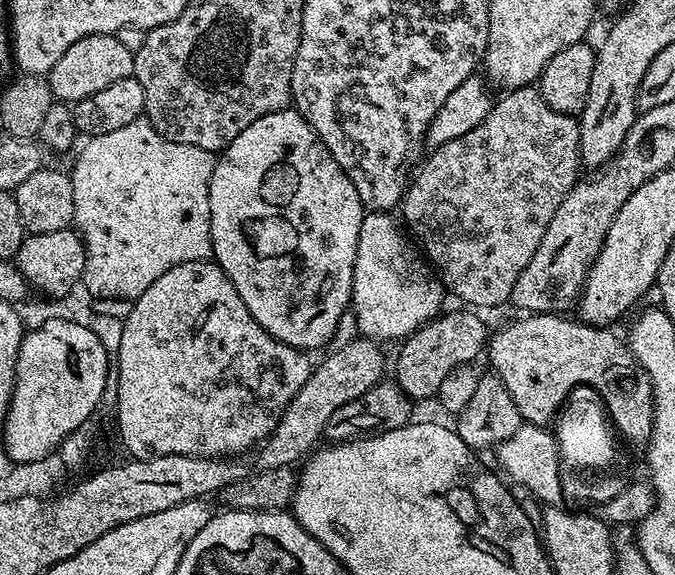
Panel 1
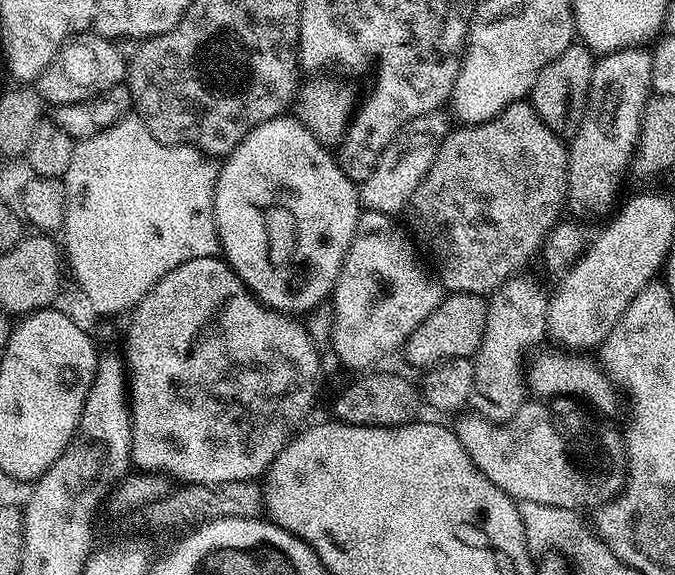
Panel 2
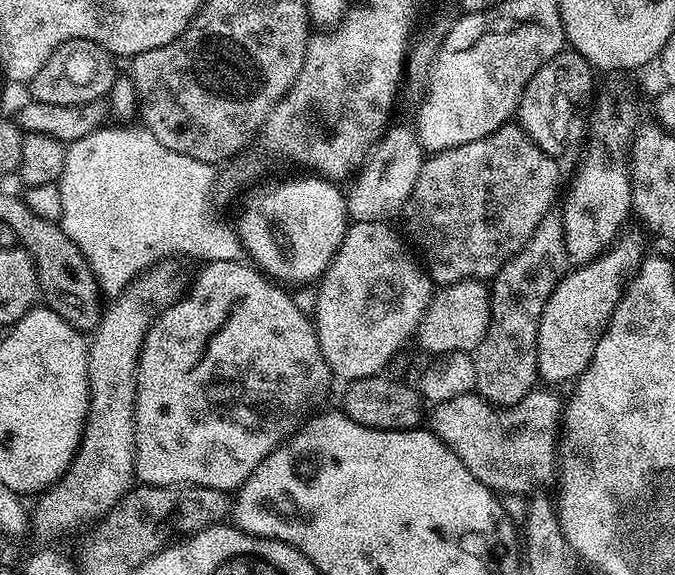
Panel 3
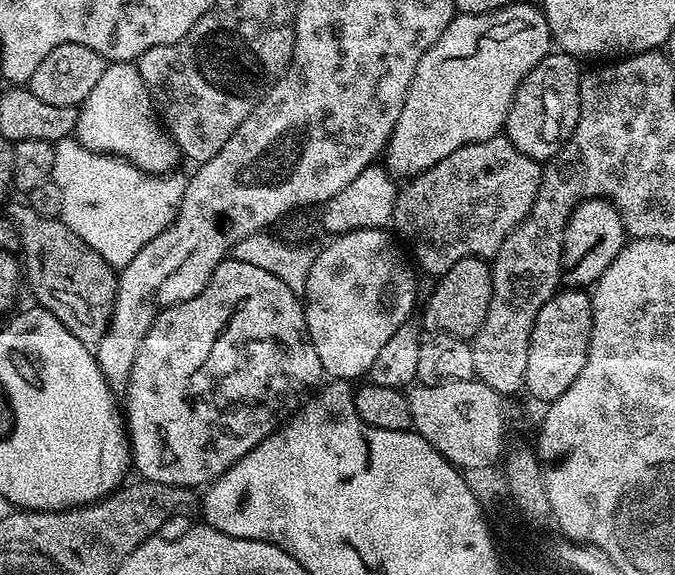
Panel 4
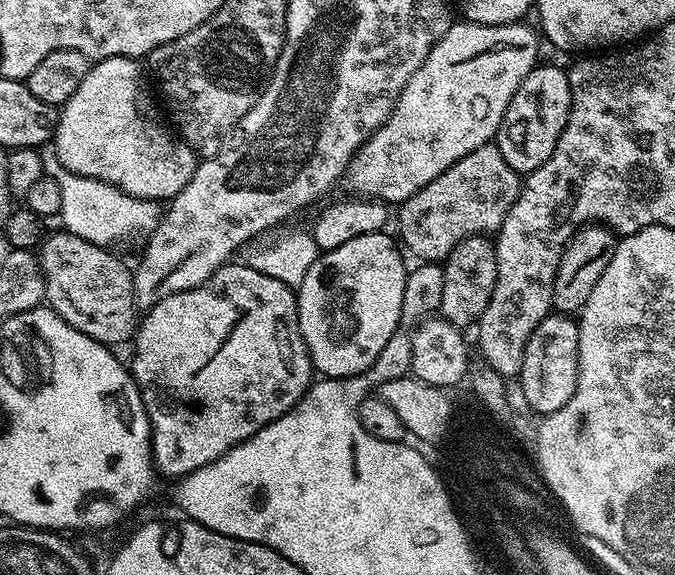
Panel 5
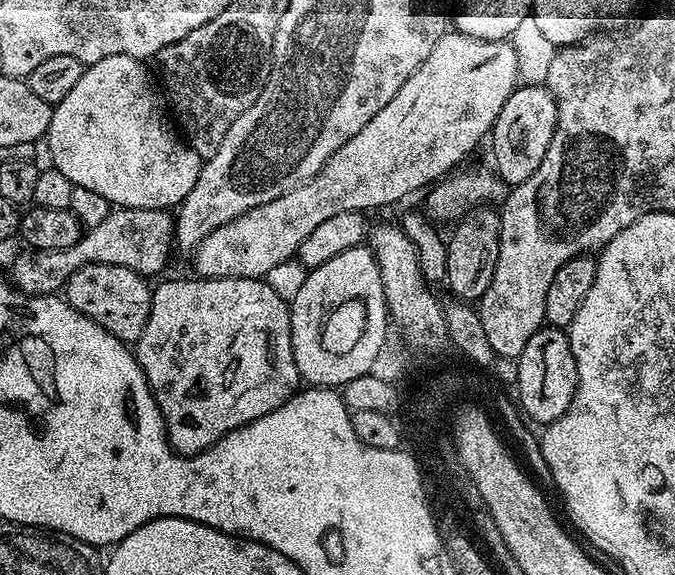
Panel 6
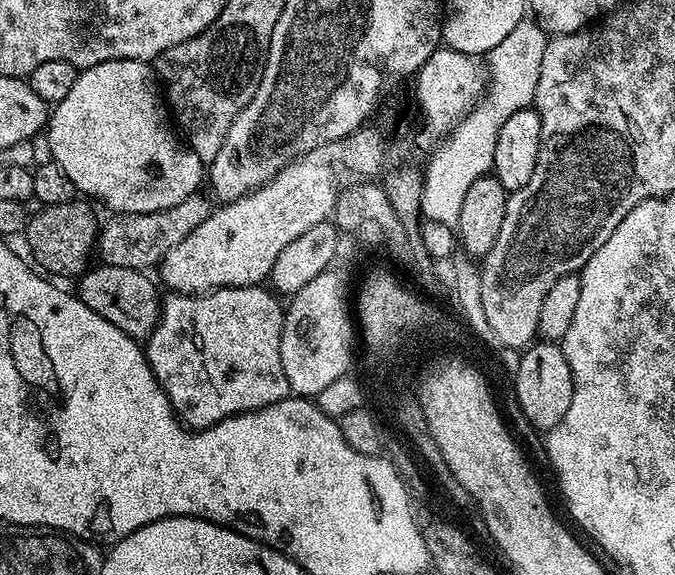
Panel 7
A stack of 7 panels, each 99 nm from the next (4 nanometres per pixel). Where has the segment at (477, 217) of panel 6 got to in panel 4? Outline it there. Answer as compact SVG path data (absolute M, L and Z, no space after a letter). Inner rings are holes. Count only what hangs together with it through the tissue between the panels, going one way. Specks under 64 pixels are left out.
M478 256L462 258L462 262L454 262L454 266L450 266L450 270L446 270L446 274L439 277L435 284L436 289L424 304L423 327L432 334L471 341L478 334L482 322L486 322L486 310L490 310L492 269L489 261Z

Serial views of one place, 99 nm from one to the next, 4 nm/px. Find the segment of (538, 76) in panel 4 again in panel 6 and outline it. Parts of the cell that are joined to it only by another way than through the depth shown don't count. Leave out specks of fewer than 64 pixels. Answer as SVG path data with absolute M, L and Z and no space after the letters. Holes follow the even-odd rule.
M539 84L518 86L510 94L510 98L506 98L502 114L498 114L490 133L493 160L491 163L505 184L515 186L526 182L526 178L530 178L530 174L534 174L534 170L542 166L542 158L546 158L546 150L550 150L550 138L554 138L557 122L556 99L546 86Z

